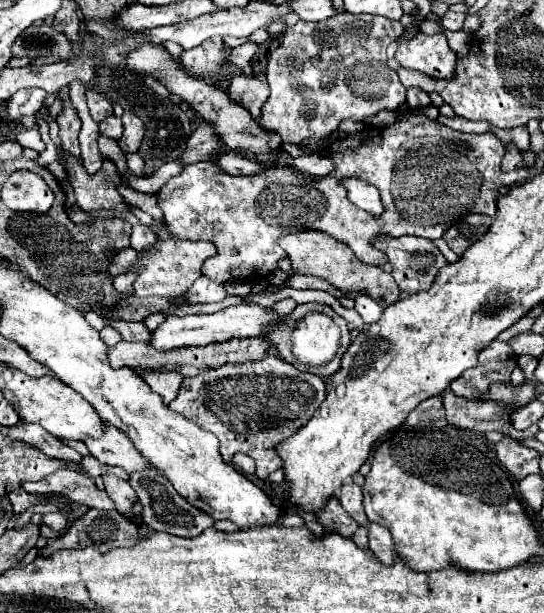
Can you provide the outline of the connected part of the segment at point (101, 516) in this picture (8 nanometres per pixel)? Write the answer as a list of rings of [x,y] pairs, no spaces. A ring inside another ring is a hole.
[[[90,509],[82,519],[76,519],[66,535],[48,539],[48,545],[38,555],[50,557],[60,549],[84,549],[94,547],[102,553],[116,547],[134,547],[138,543],[138,529],[132,521],[126,521],[118,511]]]

